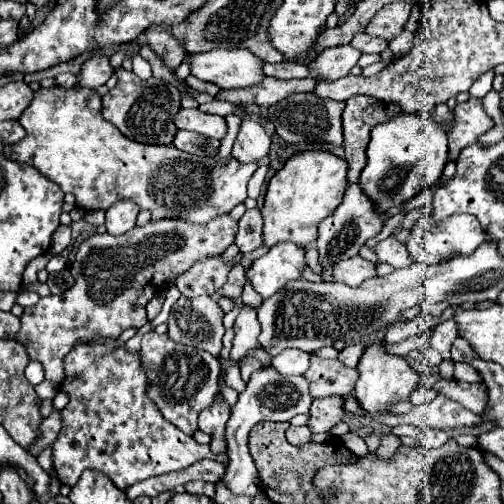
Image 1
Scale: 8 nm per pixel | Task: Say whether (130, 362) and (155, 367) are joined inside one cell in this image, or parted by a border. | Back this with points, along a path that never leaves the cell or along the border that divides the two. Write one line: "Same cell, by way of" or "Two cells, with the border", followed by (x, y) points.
Two cells, with the border (139, 352), (141, 366), (144, 368), (147, 377), (146, 395), (153, 401), (153, 406), (157, 407), (161, 416), (168, 421)

